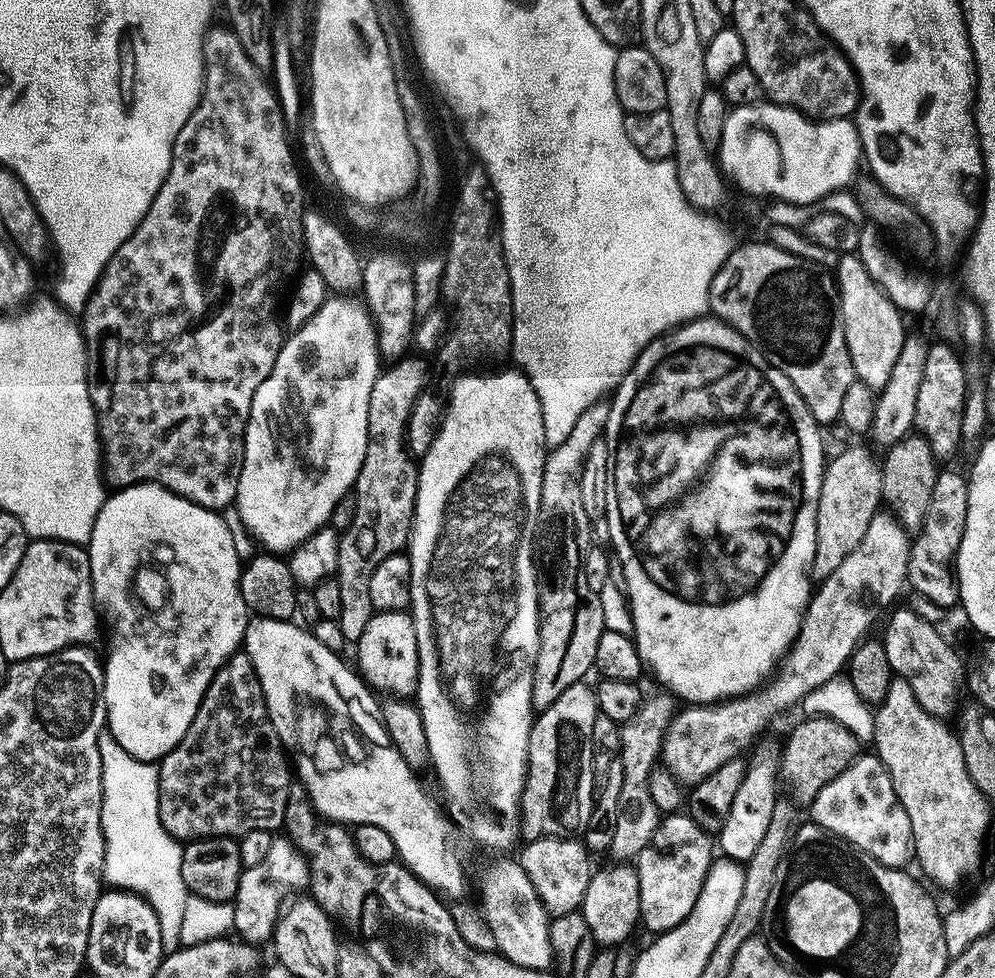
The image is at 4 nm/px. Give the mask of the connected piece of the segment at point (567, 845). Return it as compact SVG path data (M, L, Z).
M543 836L541 840L530 840L523 846L518 863L526 870L526 878L530 878L544 909L553 917L577 911L586 898L586 886L590 886L594 871L593 857L588 849L579 839L559 836Z

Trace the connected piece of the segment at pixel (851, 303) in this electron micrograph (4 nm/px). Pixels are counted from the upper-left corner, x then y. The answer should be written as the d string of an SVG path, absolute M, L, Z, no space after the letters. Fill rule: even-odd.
M844 254L834 267L834 279L838 289L838 299L840 301L840 317L842 326L846 334L846 346L850 354L850 362L856 371L856 379L866 382L866 386L874 389L881 389L890 382L890 374L894 371L894 362L898 362L898 353L902 350L902 342L906 335L904 329L905 317L896 309L894 302L886 298L884 291L876 285L874 278L866 274L866 266L862 266L859 255Z

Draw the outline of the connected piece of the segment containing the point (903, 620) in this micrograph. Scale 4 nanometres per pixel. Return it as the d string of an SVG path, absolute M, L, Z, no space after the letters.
M908 608L898 609L884 628L882 643L893 673L910 682L910 690L914 690L914 698L918 698L922 710L941 718L957 715L961 707L960 688L962 692L966 684L966 664L960 661L959 654L944 641L943 634L926 617Z

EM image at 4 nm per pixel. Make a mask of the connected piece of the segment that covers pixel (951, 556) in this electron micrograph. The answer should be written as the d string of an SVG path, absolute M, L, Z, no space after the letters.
M937 471L934 494L930 494L930 510L920 531L910 544L907 583L920 596L925 596L940 608L956 608L960 598L960 585L956 583L956 555L962 546L962 534L966 530L966 510L970 506L968 478L962 471Z

